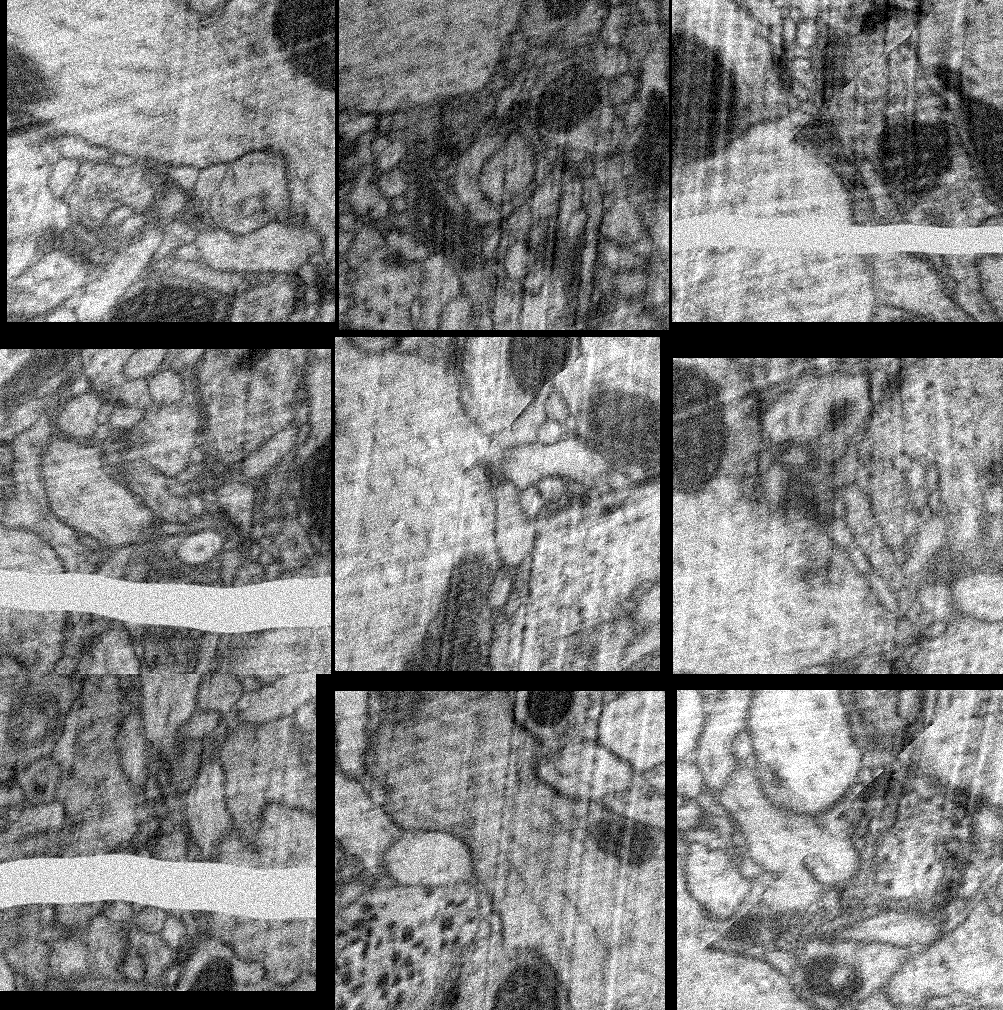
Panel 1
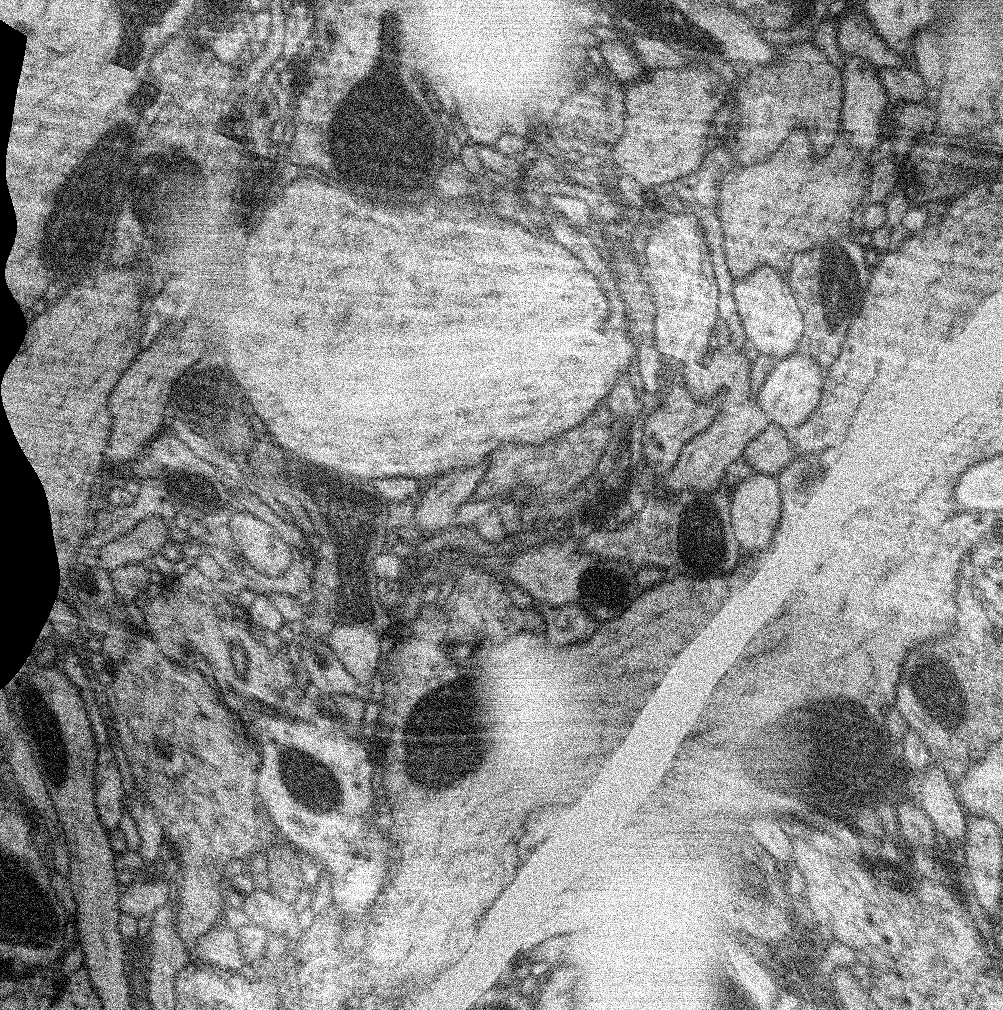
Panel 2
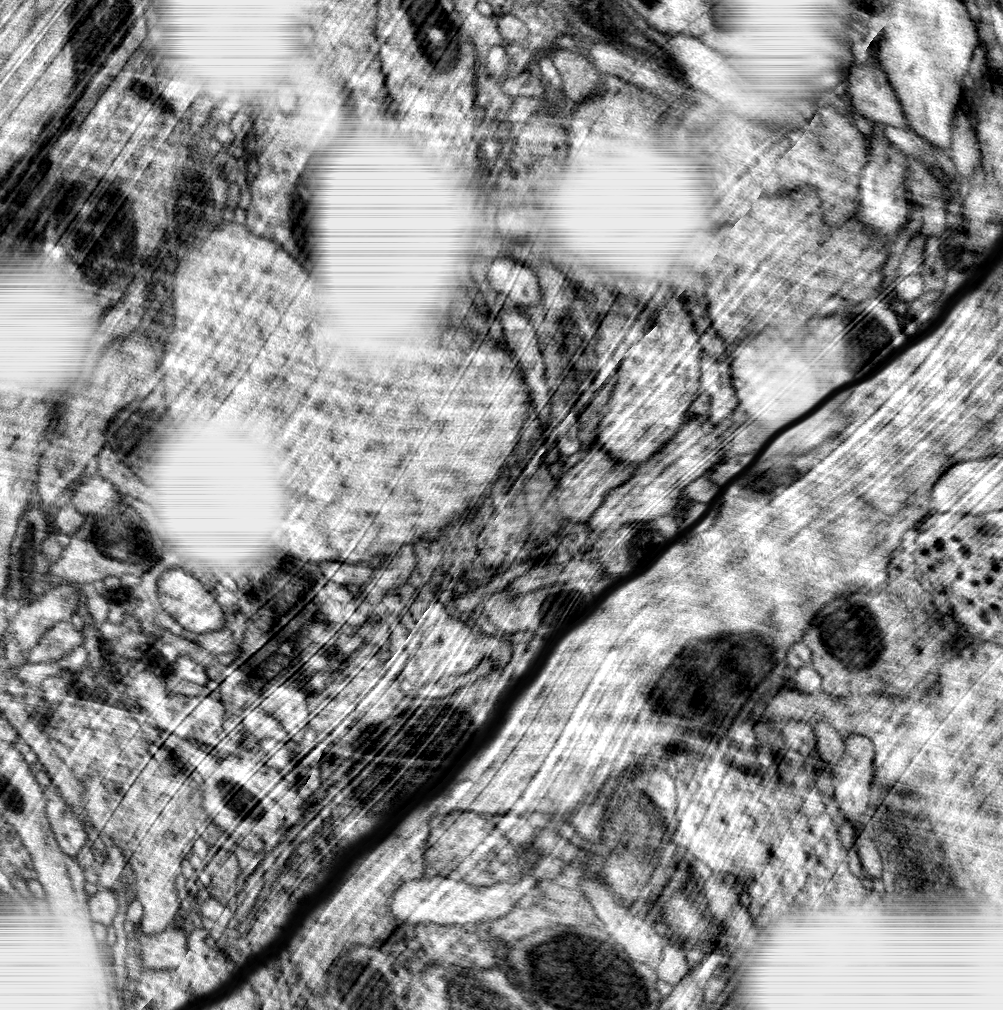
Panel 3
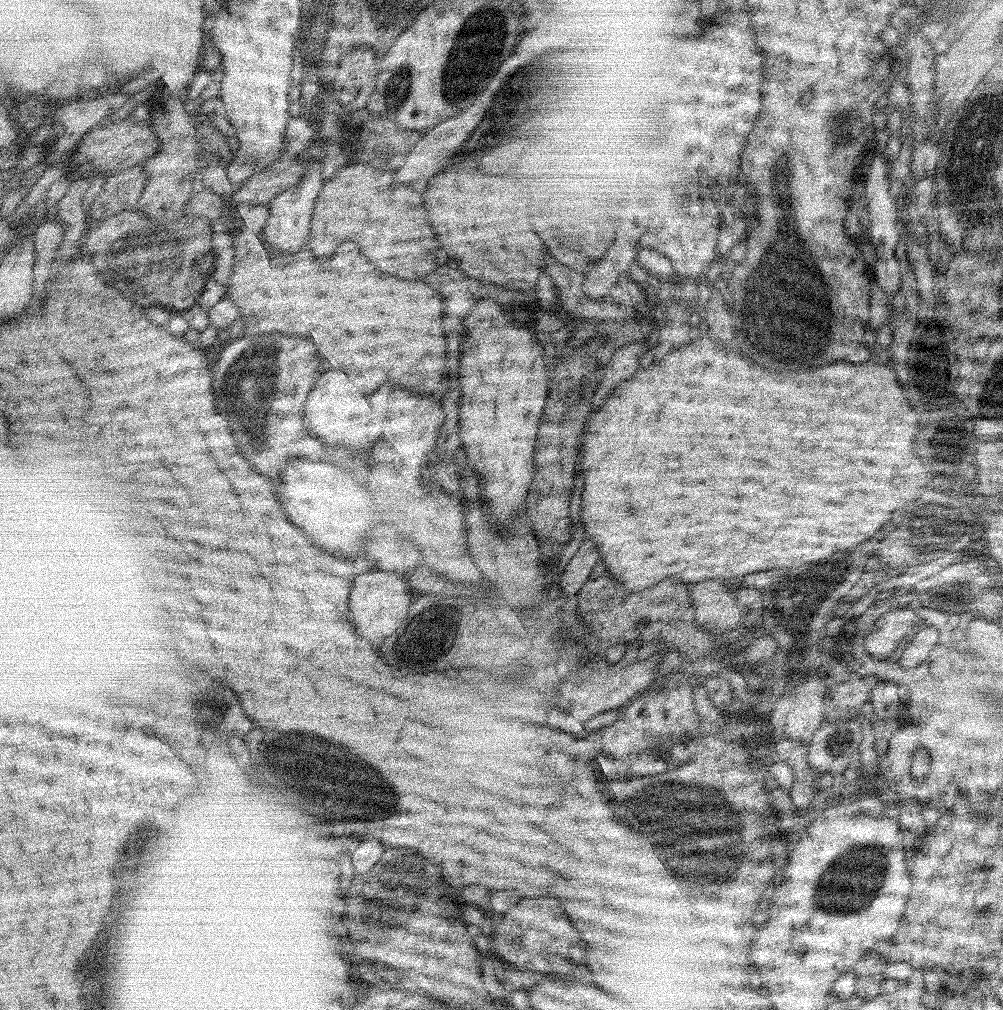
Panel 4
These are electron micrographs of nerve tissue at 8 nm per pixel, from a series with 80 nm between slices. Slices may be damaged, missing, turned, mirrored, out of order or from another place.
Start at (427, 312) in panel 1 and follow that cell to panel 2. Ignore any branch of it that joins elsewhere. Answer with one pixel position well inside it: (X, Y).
(358, 647)

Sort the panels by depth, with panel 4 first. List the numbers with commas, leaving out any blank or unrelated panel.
4, 2, 3, 1

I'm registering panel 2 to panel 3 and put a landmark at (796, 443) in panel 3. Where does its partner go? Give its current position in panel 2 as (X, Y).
(804, 405)

